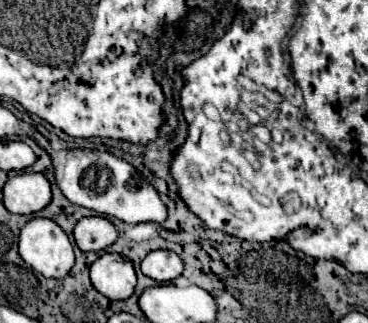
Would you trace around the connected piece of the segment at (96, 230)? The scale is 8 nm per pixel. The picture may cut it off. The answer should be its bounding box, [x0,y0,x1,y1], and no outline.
[73,217,117,251]

